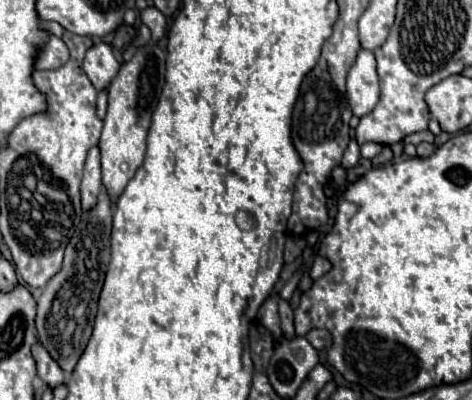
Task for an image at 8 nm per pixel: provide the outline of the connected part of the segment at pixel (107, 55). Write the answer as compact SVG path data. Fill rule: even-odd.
M98 43L86 51L84 71L98 91L102 91L104 87L110 85L110 81L116 77L118 69L120 69L120 63L116 61L110 45Z

